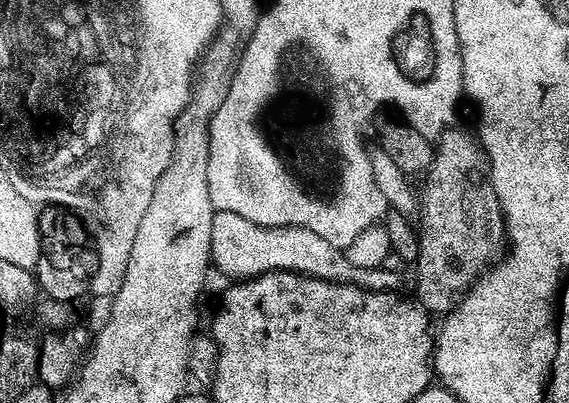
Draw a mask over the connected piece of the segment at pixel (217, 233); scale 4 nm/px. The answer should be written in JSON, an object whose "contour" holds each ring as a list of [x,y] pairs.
{"contour":[[[216,211],[212,214],[210,227],[210,261],[225,273],[228,279],[247,279],[257,273],[274,269],[286,269],[320,277],[324,281],[351,283],[361,289],[371,289],[374,293],[390,293],[399,290],[400,277],[389,267],[363,269],[347,260],[339,249],[326,243],[319,234],[303,228],[261,227],[254,221],[248,221],[237,213]]]}

